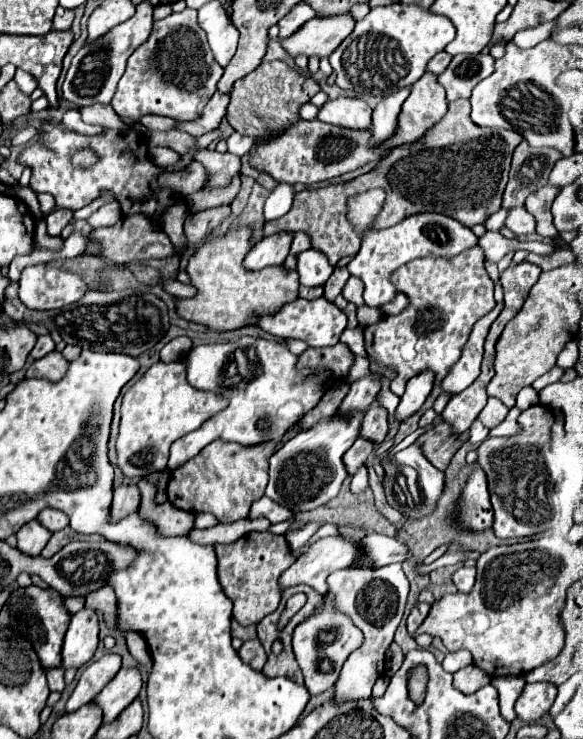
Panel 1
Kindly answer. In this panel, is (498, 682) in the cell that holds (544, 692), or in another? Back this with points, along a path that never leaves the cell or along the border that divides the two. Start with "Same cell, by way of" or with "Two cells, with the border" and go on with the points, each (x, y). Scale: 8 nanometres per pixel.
Two cells, with the border (517, 717), (517, 715), (515, 714), (515, 704), (518, 700), (518, 697), (522, 694), (522, 691), (524, 690), (524, 687), (527, 685), (527, 683)

